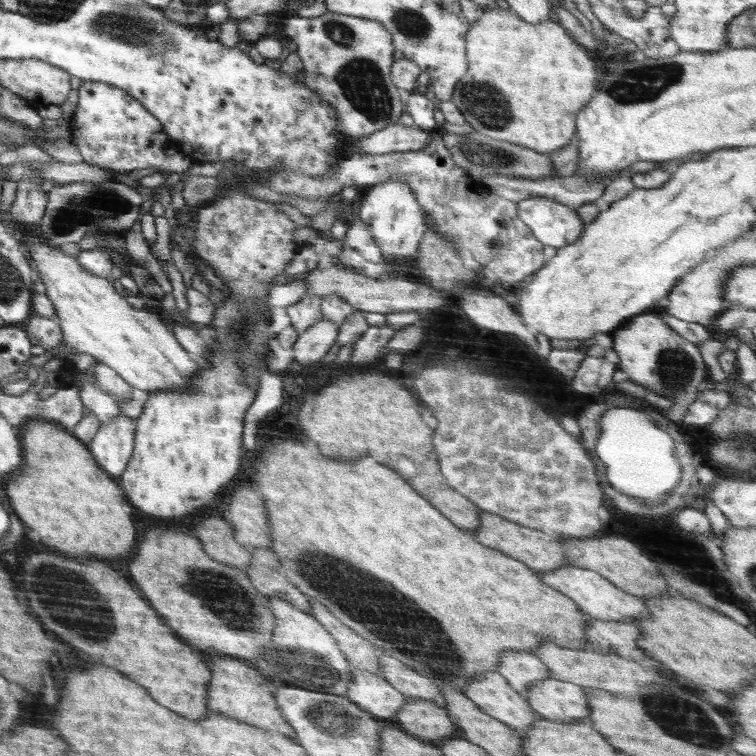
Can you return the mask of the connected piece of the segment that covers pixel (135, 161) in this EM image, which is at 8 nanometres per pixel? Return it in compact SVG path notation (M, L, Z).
M82 81L77 89L78 104L74 116L69 121L70 139L78 147L86 162L104 166L118 173L130 173L141 168L155 168L166 173L184 172L193 164L188 157L173 159L166 156L166 150L172 146L164 126L144 108L144 105L126 91L102 81Z

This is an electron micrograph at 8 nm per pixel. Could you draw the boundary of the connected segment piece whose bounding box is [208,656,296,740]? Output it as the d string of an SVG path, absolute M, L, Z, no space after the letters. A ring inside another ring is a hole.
M212 656L212 680L208 684L208 710L214 714L224 714L228 718L236 718L238 722L248 722L260 730L280 732L292 740L296 740L296 732L286 719L280 714L272 692L268 690L266 680L260 674L262 670L252 670L252 666L242 660L234 660L228 656Z

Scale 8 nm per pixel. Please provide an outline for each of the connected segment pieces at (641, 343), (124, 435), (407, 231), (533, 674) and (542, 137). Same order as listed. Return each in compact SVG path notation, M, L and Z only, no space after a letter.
M652 310L630 320L630 324L614 331L613 350L620 359L617 369L626 372L632 382L665 397L673 405L692 405L699 396L700 382L709 378L698 347L672 330L664 318Z
M119 414L116 420L101 423L89 442L89 452L98 466L116 480L126 470L133 454L136 424L131 418Z
M388 180L382 184L376 184L365 191L365 196L358 212L358 218L368 226L374 242L378 242L378 248L384 260L396 262L396 264L411 267L418 252L422 235L426 231L424 210L420 207L412 188L406 182Z
M508 652L502 656L498 673L506 678L509 686L523 694L528 692L534 682L551 676L550 669L534 653Z
M494 4L493 6L484 8L484 10L480 12L478 20L472 22L469 26L465 48L468 68L465 75L461 78L461 82L455 86L451 101L458 107L458 110L460 110L462 116L464 116L468 126L474 128L474 130L480 134L490 136L490 138L496 138L496 140L499 141L508 140L508 142L512 142L512 144L525 146L542 154L553 154L554 150L558 151L574 141L576 132L574 120L576 120L576 112L578 112L584 104L588 104L588 100L592 98L592 92L598 88L596 85L598 74L596 74L594 62L592 62L591 58L588 58L589 51L580 44L577 44L560 23L553 19L540 22L540 24L530 24L529 22L524 22L512 9L502 9Z

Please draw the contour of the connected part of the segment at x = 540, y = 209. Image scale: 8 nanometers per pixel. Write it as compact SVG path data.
M540 196L524 198L518 204L518 216L543 245L556 249L576 242L584 234L585 225L578 211Z

